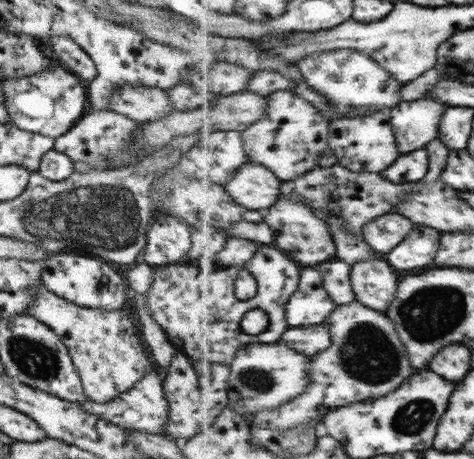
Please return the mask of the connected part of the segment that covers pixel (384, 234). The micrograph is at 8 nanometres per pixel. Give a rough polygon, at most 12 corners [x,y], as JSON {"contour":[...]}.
{"contour":[[391,213],[363,230],[385,257],[414,232],[417,223]]}

